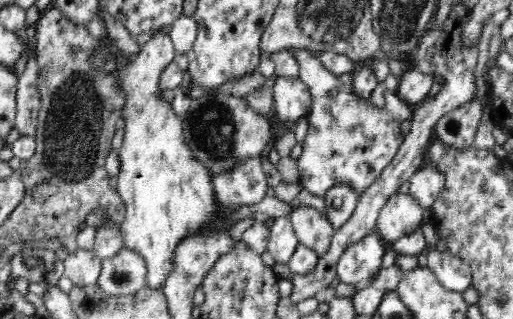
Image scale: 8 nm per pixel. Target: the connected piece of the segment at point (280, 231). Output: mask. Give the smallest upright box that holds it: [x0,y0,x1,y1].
[267,217,299,264]

